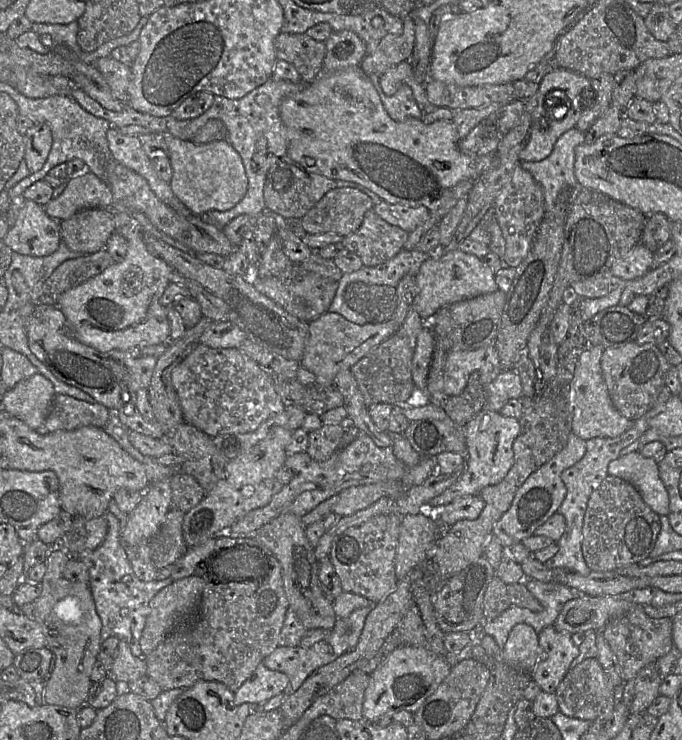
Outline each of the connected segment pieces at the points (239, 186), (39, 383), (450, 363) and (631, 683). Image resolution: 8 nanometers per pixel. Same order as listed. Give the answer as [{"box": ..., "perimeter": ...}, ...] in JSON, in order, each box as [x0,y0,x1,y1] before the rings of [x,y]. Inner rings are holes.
[{"box":[165,136,248,215],"perimeter":[[[165,136],[172,168],[169,182],[174,195],[195,215],[208,211],[226,211],[245,196],[248,180],[240,155],[227,141],[195,144],[173,136]]]},{"box":[1,373,55,430],"perimeter":[[[37,373],[8,389],[2,396],[1,407],[36,430],[45,422],[55,395],[53,384]]]},{"box":[443,344,503,396],"perimeter":[[[495,344],[471,351],[448,352],[443,369],[443,393],[457,396],[465,389],[473,372],[480,374],[484,386],[503,371]]]},{"box":[622,661,660,714],"perimeter":[[[657,661],[644,666],[638,674],[624,682],[622,701],[630,714],[644,713],[660,695],[660,675]]]}]

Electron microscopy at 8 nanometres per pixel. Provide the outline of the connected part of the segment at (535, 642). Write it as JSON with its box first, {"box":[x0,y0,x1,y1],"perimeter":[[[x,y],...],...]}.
{"box":[502,623,539,673],"perimeter":[[[526,623],[515,625],[502,648],[502,660],[511,666],[531,673],[539,655],[539,637]]]}

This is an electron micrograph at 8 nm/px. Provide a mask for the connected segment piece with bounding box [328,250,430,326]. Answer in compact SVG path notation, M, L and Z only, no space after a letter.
M402 250L380 266L363 266L358 271L343 274L328 311L339 314L347 321L360 326L367 323L380 324L390 321L397 307L396 288L398 283L406 275L415 276L420 266L429 258L429 255L417 250Z

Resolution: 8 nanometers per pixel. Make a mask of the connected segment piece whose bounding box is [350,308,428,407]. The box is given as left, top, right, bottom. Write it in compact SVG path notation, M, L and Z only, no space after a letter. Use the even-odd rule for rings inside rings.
M411 308L394 335L372 349L351 367L350 370L357 381L367 407L378 403L388 403L393 406L403 405L409 399L414 388L411 375L412 358L417 337L425 326L428 324Z

